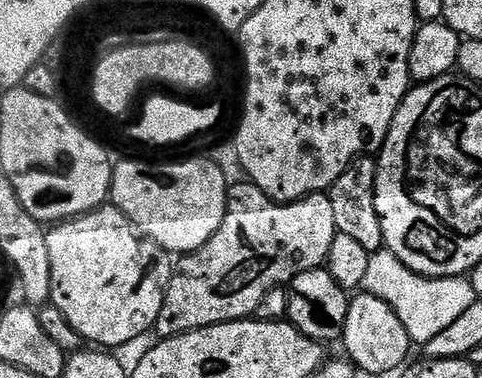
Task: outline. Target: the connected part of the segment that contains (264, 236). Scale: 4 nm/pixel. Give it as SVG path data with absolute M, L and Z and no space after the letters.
M251 182L233 183L228 189L228 209L222 226L201 248L181 255L175 261L172 280L164 295L164 305L156 319L155 335L160 338L180 336L206 326L225 324L231 320L249 319L258 310L266 294L275 288L291 285L298 274L325 267L330 246L336 237L334 206L331 195L315 192L292 204L275 204Z

